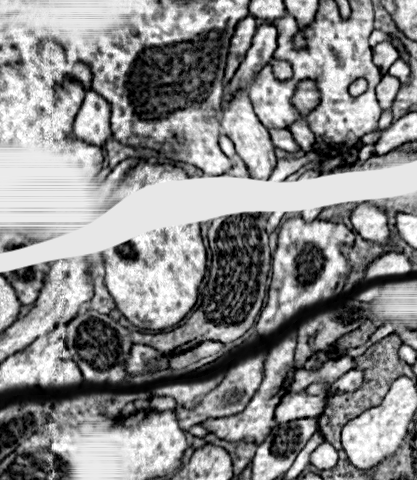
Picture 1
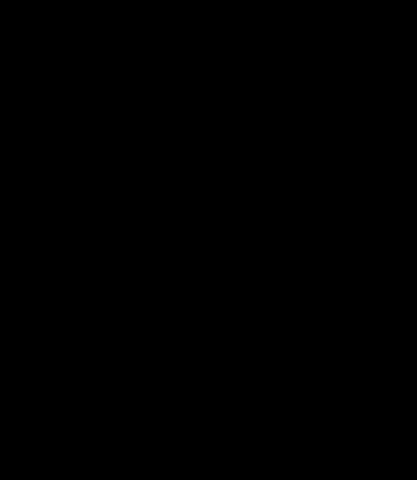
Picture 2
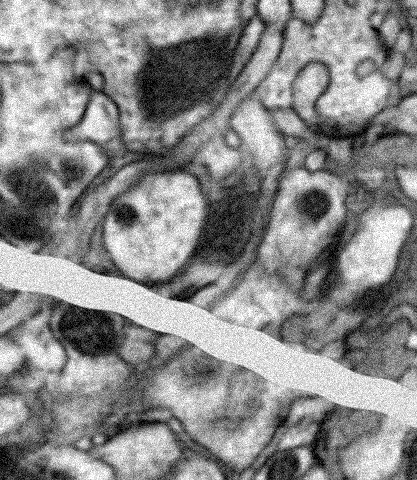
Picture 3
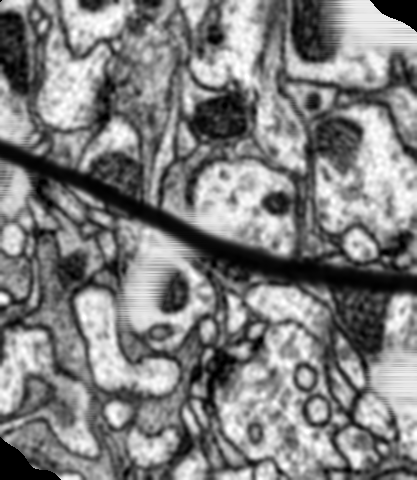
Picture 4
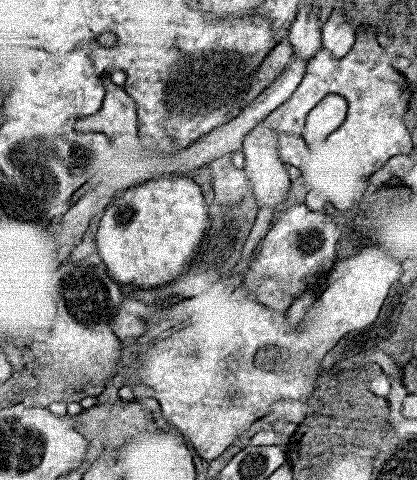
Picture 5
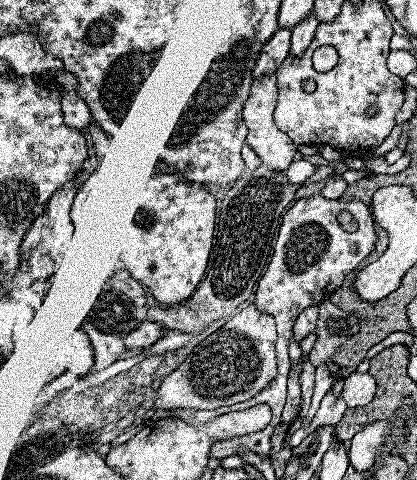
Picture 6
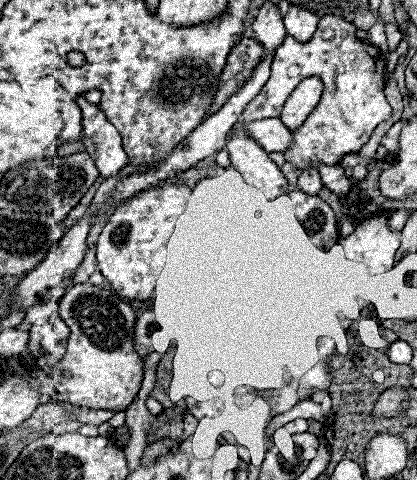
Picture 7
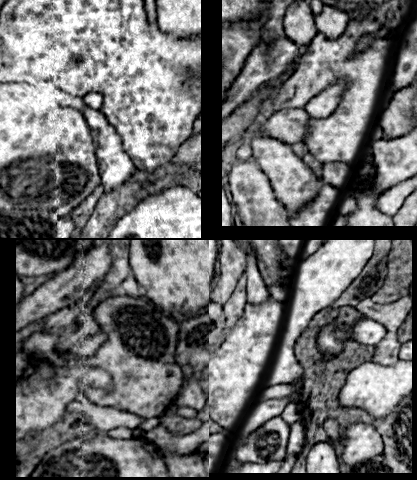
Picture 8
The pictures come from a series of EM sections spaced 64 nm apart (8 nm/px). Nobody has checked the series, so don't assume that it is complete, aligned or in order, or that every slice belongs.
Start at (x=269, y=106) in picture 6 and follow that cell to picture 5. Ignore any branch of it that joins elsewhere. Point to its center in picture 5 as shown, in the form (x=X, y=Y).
(x=271, y=187)

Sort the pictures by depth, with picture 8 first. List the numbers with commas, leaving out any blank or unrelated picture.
8, 7, 5, 3, 1, 4, 6

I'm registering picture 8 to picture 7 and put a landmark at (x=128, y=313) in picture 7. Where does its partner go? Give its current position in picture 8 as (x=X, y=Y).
(x=166, y=321)

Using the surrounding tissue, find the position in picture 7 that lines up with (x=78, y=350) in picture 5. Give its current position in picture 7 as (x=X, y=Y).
(x=98, y=370)

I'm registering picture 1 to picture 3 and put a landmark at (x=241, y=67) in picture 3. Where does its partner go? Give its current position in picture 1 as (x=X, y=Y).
(x=234, y=71)

